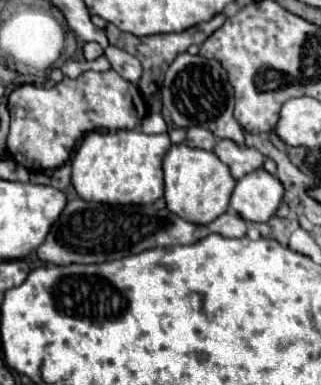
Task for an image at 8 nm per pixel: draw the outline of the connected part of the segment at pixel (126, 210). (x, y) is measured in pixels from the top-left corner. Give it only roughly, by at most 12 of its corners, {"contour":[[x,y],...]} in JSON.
{"contour":[[73,199],[37,257],[105,263],[211,233],[243,237],[225,211],[207,225],[151,205]]}

